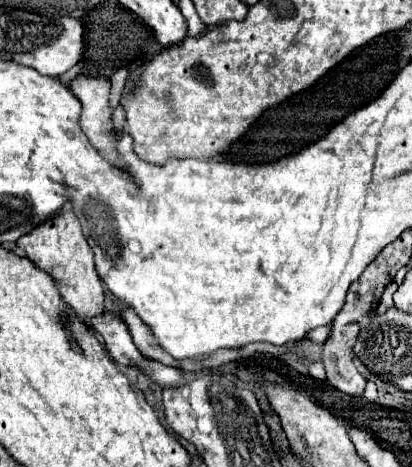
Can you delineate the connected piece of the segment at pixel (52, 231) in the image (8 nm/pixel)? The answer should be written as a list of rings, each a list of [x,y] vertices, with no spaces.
[[[67,202],[59,212],[55,212],[47,222],[41,222],[37,228],[27,232],[17,240],[17,246],[25,250],[27,258],[37,266],[43,268],[57,284],[59,294],[71,306],[71,310],[79,316],[79,320],[97,316],[103,312],[103,286],[97,276],[93,264],[93,252],[85,242],[81,232],[79,220],[73,214],[71,204]]]

